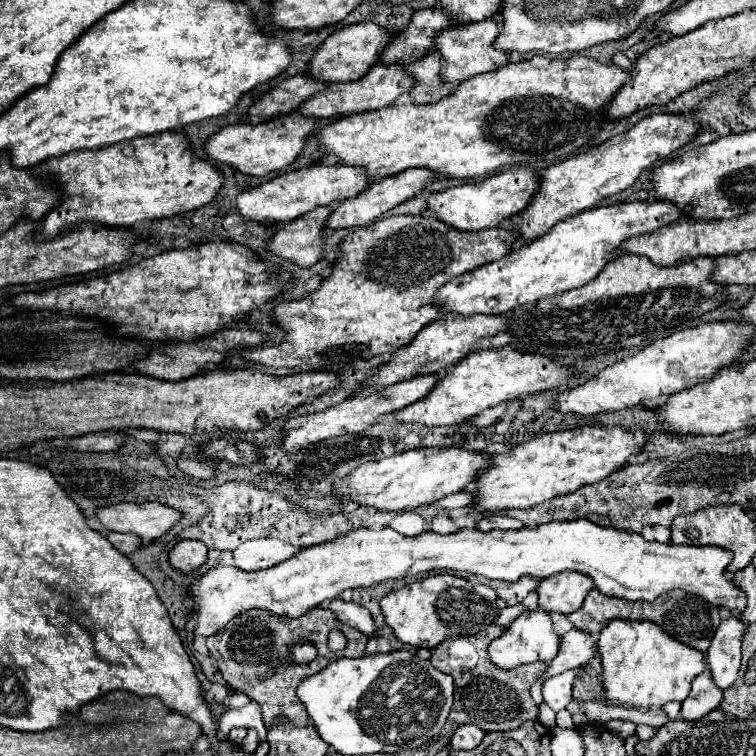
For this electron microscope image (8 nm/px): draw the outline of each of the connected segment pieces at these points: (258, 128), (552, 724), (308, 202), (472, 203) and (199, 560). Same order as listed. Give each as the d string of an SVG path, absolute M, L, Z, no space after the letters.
M300 113L280 115L280 117L274 117L274 119L258 123L258 125L236 123L236 125L228 125L228 127L220 129L218 133L210 135L210 139L204 143L204 151L210 159L214 159L218 163L226 163L244 175L264 177L272 171L284 169L300 155L300 151L306 143L306 137L314 131L316 123L318 123L318 119L304 117Z
M544 702L539 705L538 720L549 730L553 730L556 727L556 713Z
M312 165L312 167L282 173L262 185L242 191L236 199L238 213L244 219L256 221L260 225L264 225L266 221L286 223L316 207L326 207L336 201L354 197L360 193L360 189L366 189L366 185L368 185L368 177L362 173L362 169L354 169L350 165Z
M514 167L506 169L502 173L496 173L488 179L482 179L478 183L466 183L458 187L450 187L442 193L430 193L426 199L426 205L430 213L436 215L442 223L458 229L458 231L480 231L498 227L504 219L518 213L522 207L528 205L530 197L536 191L536 171L528 167Z
M178 541L170 551L170 565L182 573L194 573L206 561L206 545L198 541Z

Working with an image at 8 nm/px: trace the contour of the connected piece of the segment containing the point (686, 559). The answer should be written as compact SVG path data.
M574 519L566 523L550 521L534 529L520 531L478 531L460 529L452 535L422 533L406 537L386 527L372 531L366 527L350 529L332 541L304 547L290 559L262 569L242 571L236 567L218 565L204 575L196 577L188 587L188 595L194 601L192 619L196 621L194 635L214 635L232 617L248 609L268 609L276 615L300 617L308 609L336 599L344 589L370 587L386 579L414 577L428 571L468 571L484 575L488 579L518 581L522 575L546 579L562 571L578 571L594 581L594 589L610 597L622 597L628 601L654 601L658 595L684 589L710 601L712 605L726 605L734 617L744 609L746 599L742 593L726 581L724 571L732 561L732 553L722 547L694 547L694 545L664 545L658 541L644 541L642 535L630 531L618 531L612 527L600 527L586 519Z

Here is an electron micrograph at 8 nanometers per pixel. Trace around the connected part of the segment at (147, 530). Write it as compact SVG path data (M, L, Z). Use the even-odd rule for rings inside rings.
M116 503L100 507L96 519L108 531L134 533L146 541L154 541L180 519L180 513L160 503Z

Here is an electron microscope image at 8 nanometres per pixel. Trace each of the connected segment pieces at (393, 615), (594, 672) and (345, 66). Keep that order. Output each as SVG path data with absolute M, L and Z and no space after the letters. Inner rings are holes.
M438 573L422 581L404 585L400 589L392 589L386 597L382 597L380 609L386 619L386 625L394 631L398 641L414 647L434 649L448 637L472 635L478 633L478 629L490 625L498 617L496 599L498 597L494 589L490 589L488 585L470 583L468 579L454 577L450 573ZM472 607L474 607L474 621L472 621Z
M596 651L594 657L582 665L582 675L574 681L574 699L602 699L602 687L598 685L598 673L602 673L600 667L600 653Z
M358 23L358 25L346 25L338 31L334 31L314 53L314 57L308 63L308 75L316 81L324 83L350 83L356 81L366 73L370 65L378 61L378 53L386 47L386 41L390 41L392 33L374 25L374 23Z

